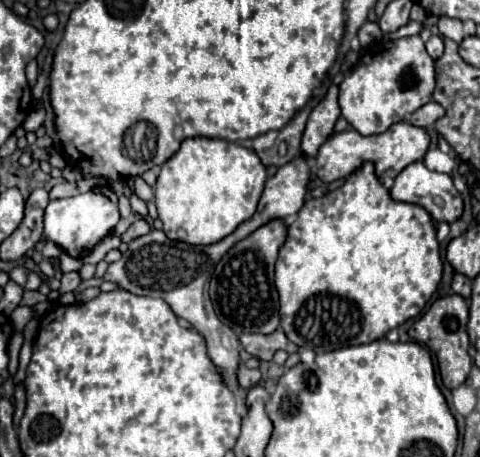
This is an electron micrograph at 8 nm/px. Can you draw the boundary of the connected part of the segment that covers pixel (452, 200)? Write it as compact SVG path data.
M417 160L413 164L409 164L397 178L395 178L395 184L391 188L391 196L395 200L401 200L401 202L413 202L413 204L419 204L423 206L435 222L453 222L461 216L463 212L463 200L461 200L461 194L455 190L453 186L453 180L449 174L441 174L441 172L433 172L429 170L423 160Z

